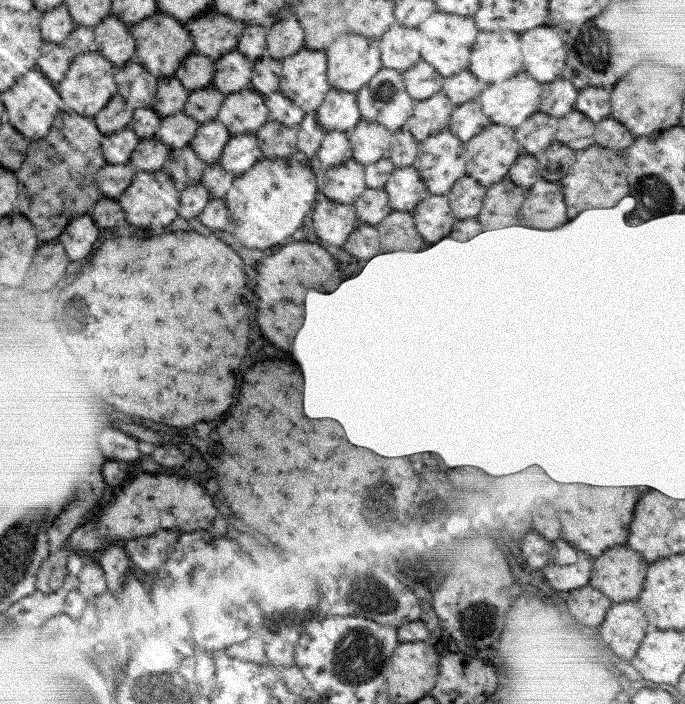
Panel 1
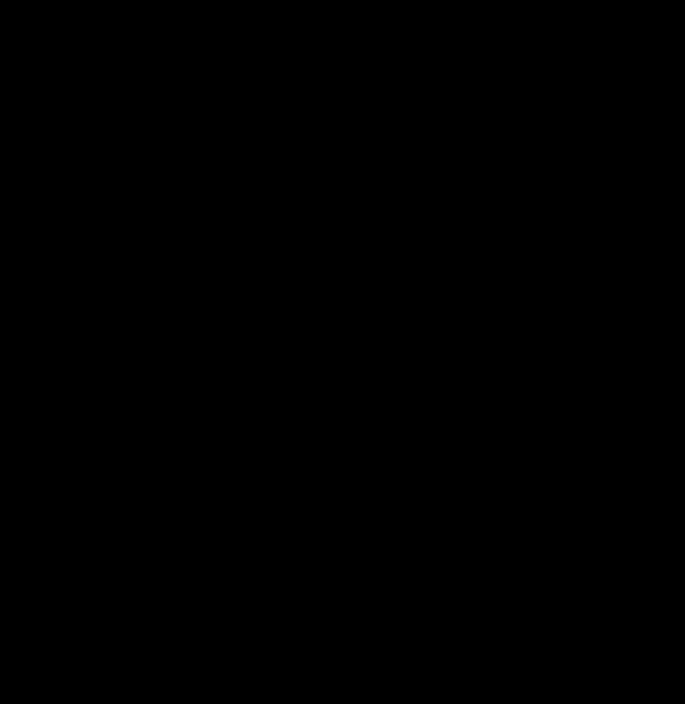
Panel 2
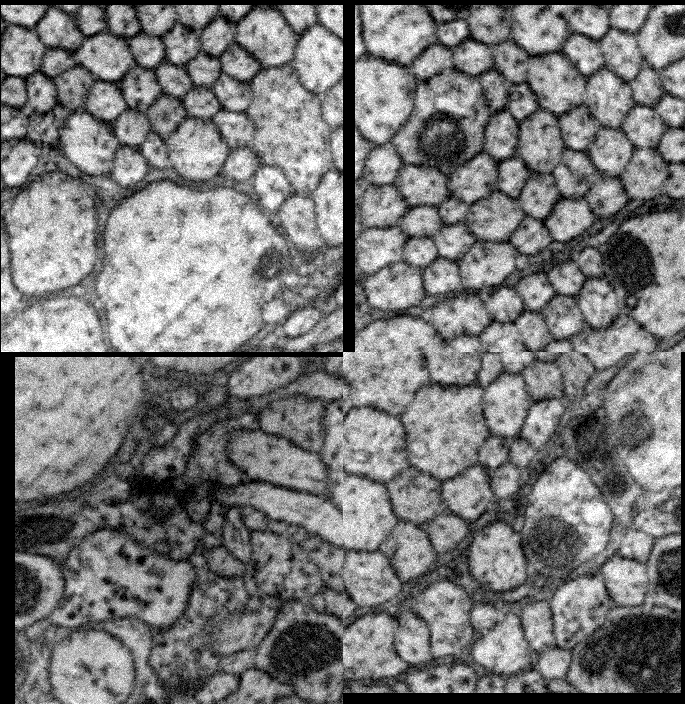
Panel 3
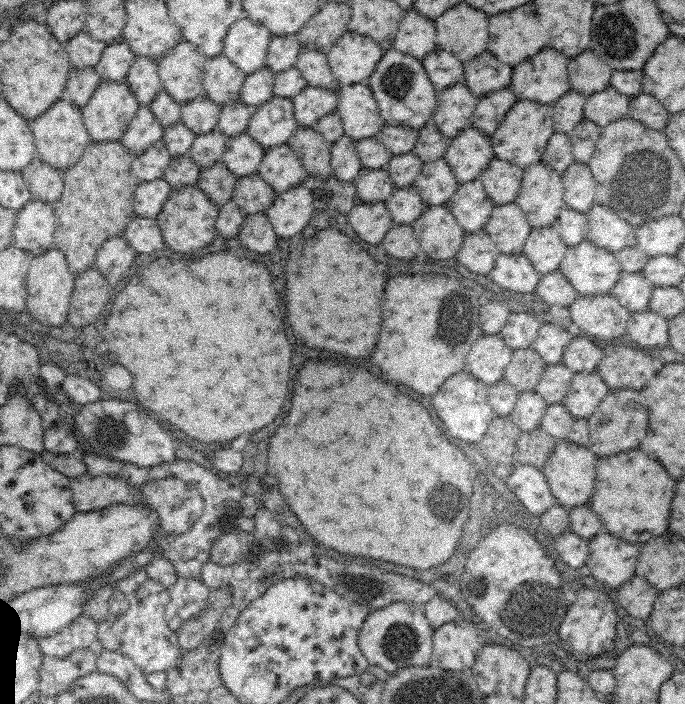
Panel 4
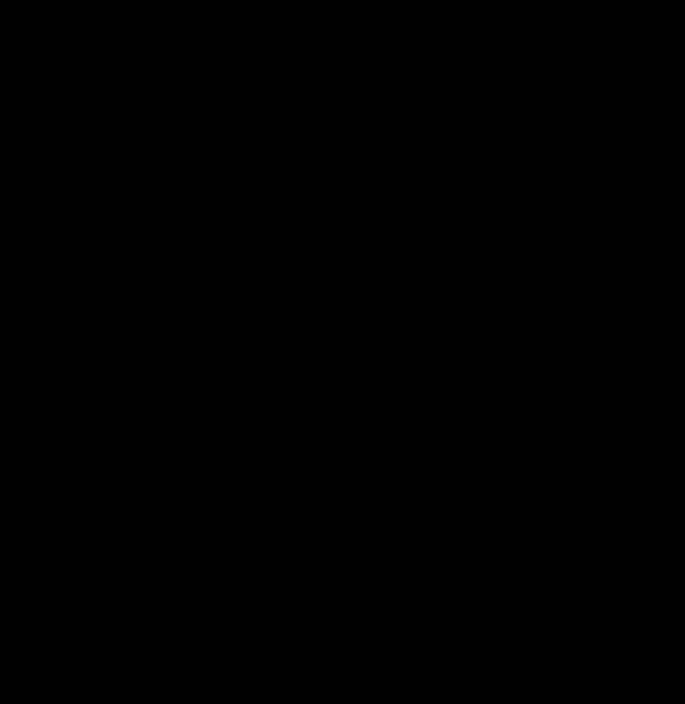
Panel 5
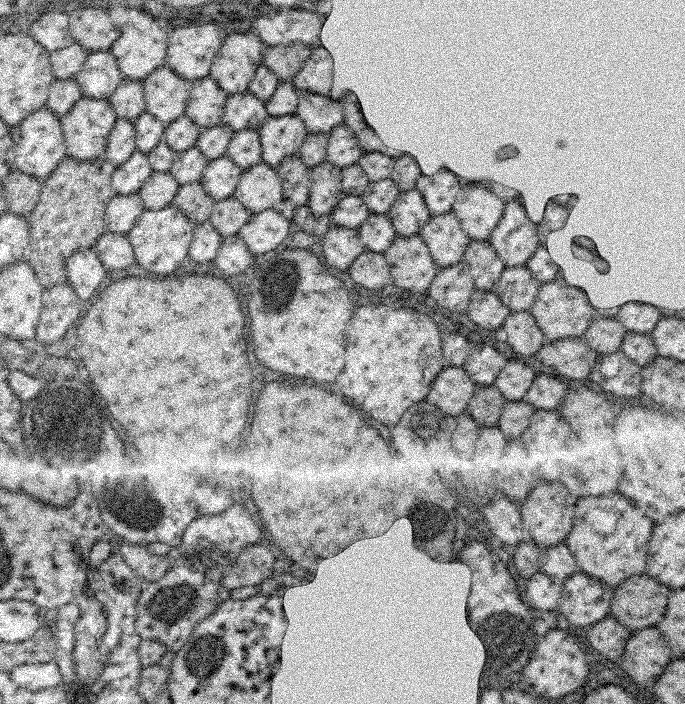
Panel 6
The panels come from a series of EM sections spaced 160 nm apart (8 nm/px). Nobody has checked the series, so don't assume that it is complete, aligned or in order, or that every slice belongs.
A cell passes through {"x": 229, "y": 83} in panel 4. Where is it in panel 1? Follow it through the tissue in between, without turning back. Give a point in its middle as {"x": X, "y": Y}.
{"x": 196, "y": 72}

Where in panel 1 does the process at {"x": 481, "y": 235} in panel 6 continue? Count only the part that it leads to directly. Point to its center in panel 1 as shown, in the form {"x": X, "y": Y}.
{"x": 466, "y": 199}

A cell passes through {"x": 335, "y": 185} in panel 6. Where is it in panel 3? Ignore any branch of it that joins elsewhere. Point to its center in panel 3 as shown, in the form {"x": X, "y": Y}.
{"x": 41, "y": 91}

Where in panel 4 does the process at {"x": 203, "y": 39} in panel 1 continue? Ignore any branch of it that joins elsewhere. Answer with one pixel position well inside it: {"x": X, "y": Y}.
{"x": 245, "y": 43}

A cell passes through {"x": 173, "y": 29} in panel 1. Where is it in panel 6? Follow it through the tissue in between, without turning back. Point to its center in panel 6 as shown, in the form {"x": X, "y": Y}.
{"x": 165, "y": 94}

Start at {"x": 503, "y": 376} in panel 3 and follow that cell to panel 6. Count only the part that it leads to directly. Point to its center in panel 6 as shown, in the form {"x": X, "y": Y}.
{"x": 549, "y": 513}

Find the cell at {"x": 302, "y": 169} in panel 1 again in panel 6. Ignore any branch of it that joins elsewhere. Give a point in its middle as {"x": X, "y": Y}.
{"x": 266, "y": 230}

